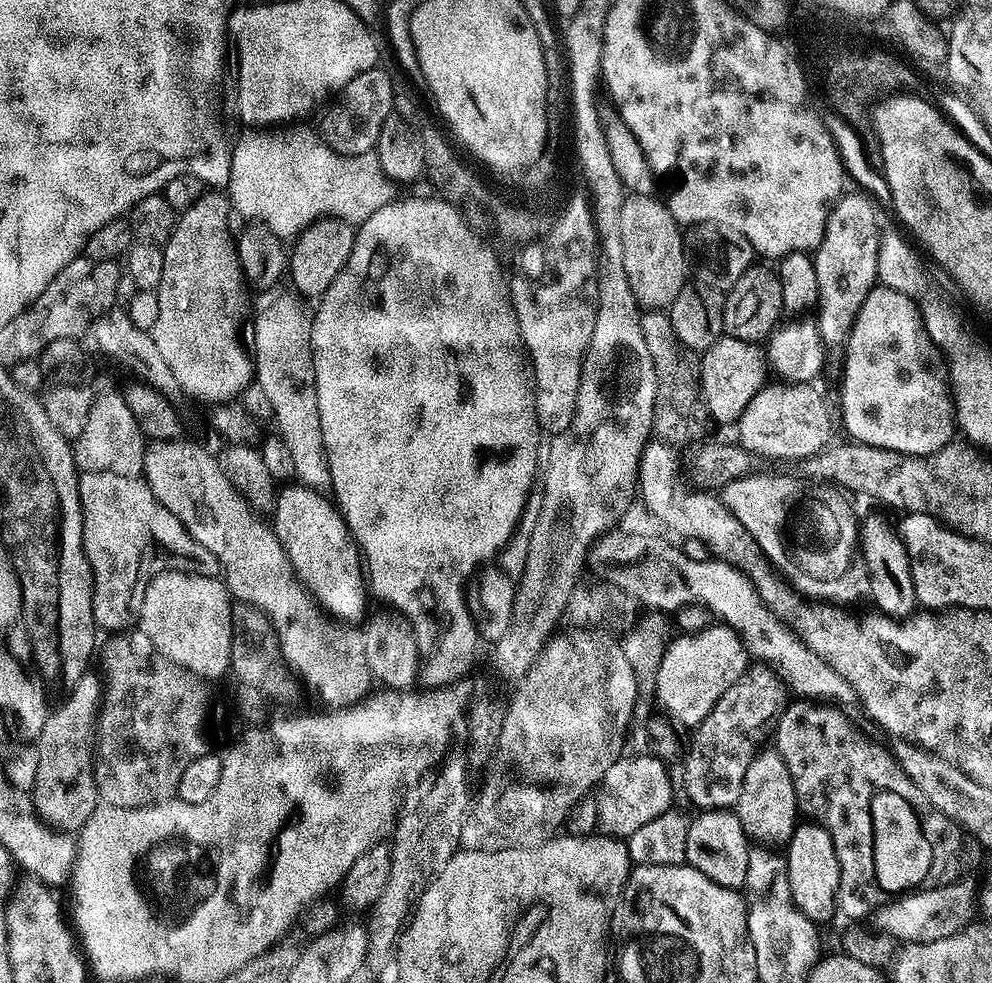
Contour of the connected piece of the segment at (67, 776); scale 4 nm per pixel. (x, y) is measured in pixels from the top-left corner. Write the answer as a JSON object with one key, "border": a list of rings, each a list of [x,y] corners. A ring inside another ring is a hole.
{"border":[[[92,670],[85,672],[78,678],[71,692],[49,711],[46,726],[42,726],[34,741],[38,750],[38,774],[34,777],[30,793],[32,805],[40,820],[60,834],[79,833],[88,815],[98,806],[90,729],[101,695],[102,686],[97,673]]]}

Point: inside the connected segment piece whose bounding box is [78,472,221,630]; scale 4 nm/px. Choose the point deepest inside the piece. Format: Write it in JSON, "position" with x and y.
{"position":[125,529]}

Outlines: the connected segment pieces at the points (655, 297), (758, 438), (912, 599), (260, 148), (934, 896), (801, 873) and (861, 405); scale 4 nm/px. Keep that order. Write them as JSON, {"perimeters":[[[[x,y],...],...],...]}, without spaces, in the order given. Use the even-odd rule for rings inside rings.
{"perimeters":[[[[625,195],[621,210],[623,265],[630,290],[641,309],[671,308],[678,290],[686,283],[689,257],[684,250],[681,225],[673,218],[667,203],[655,195]]],[[[808,382],[769,383],[761,388],[740,414],[738,429],[740,447],[751,452],[753,457],[769,456],[772,460],[797,460],[823,452],[829,443],[828,410],[820,392]]],[[[868,516],[858,524],[858,555],[864,560],[866,588],[872,591],[877,609],[888,616],[903,618],[911,615],[917,605],[916,591],[910,570],[910,558],[906,554],[904,539],[884,516]]],[[[296,122],[291,126],[264,126],[259,130],[248,130],[240,141],[237,139],[232,145],[230,178],[226,185],[226,195],[233,209],[241,212],[245,221],[264,225],[285,242],[295,241],[316,220],[331,218],[359,226],[374,210],[388,204],[397,195],[397,185],[385,174],[375,151],[357,156],[335,152],[313,129],[312,133],[302,125]]],[[[961,878],[950,884],[928,886],[923,890],[912,890],[899,898],[892,898],[885,908],[876,912],[876,924],[881,933],[897,942],[921,944],[931,940],[948,938],[958,930],[965,928],[973,919],[974,884],[967,878]]],[[[819,822],[797,823],[786,845],[786,859],[794,907],[802,910],[802,914],[806,914],[806,918],[810,918],[816,925],[824,926],[832,915],[837,915],[836,895],[840,885],[838,854],[834,854],[834,842],[830,842],[830,834],[824,825]]],[[[877,286],[866,294],[862,310],[848,335],[843,349],[844,381],[840,384],[840,416],[851,439],[858,444],[869,444],[906,452],[912,456],[929,456],[953,443],[952,431],[957,431],[954,405],[950,395],[950,381],[946,361],[930,338],[918,306],[906,294]]]]}

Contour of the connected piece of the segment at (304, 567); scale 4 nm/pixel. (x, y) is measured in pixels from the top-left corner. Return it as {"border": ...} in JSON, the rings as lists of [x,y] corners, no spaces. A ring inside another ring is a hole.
{"border":[[[292,482],[277,491],[276,506],[271,516],[271,527],[309,596],[337,621],[363,621],[366,616],[366,572],[362,567],[362,553],[335,503],[325,493]]]}

